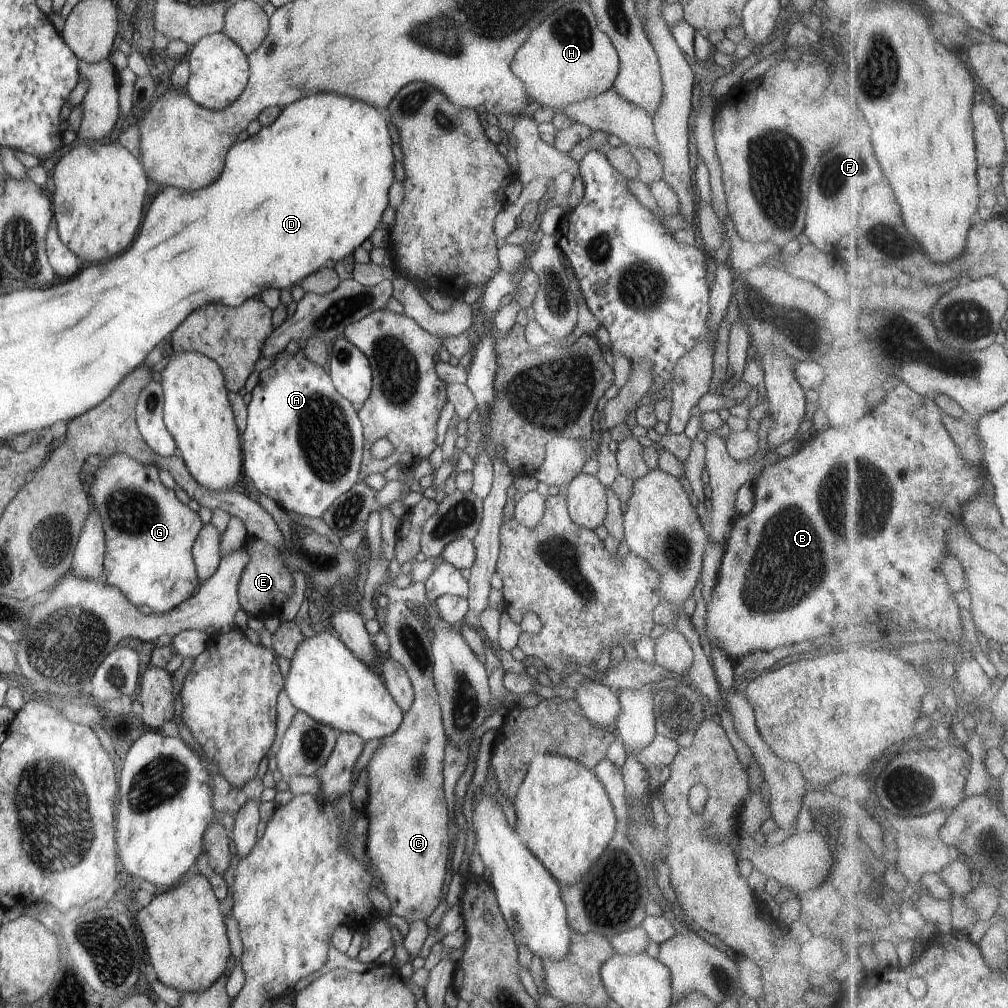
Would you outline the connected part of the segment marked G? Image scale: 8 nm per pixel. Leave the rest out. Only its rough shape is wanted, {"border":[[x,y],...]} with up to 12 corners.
{"border":[[105,455],[85,487],[102,580],[161,614],[201,581],[195,511],[155,465]]}

